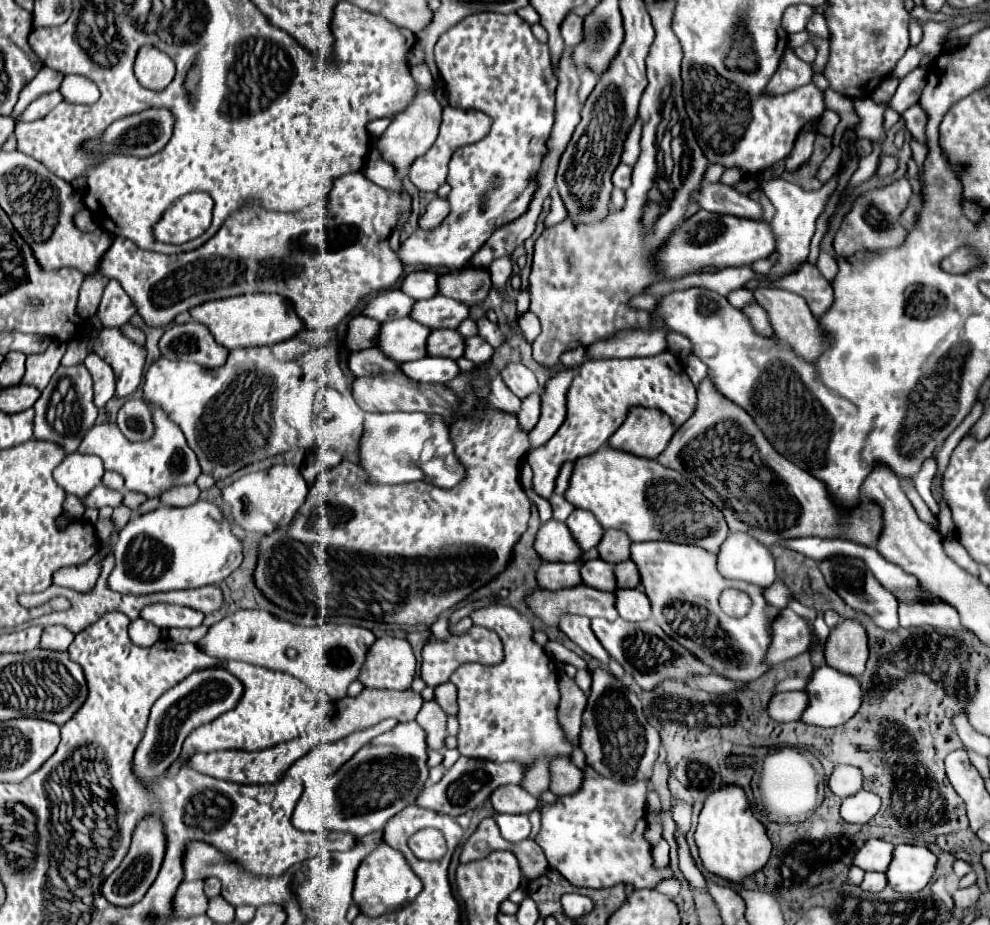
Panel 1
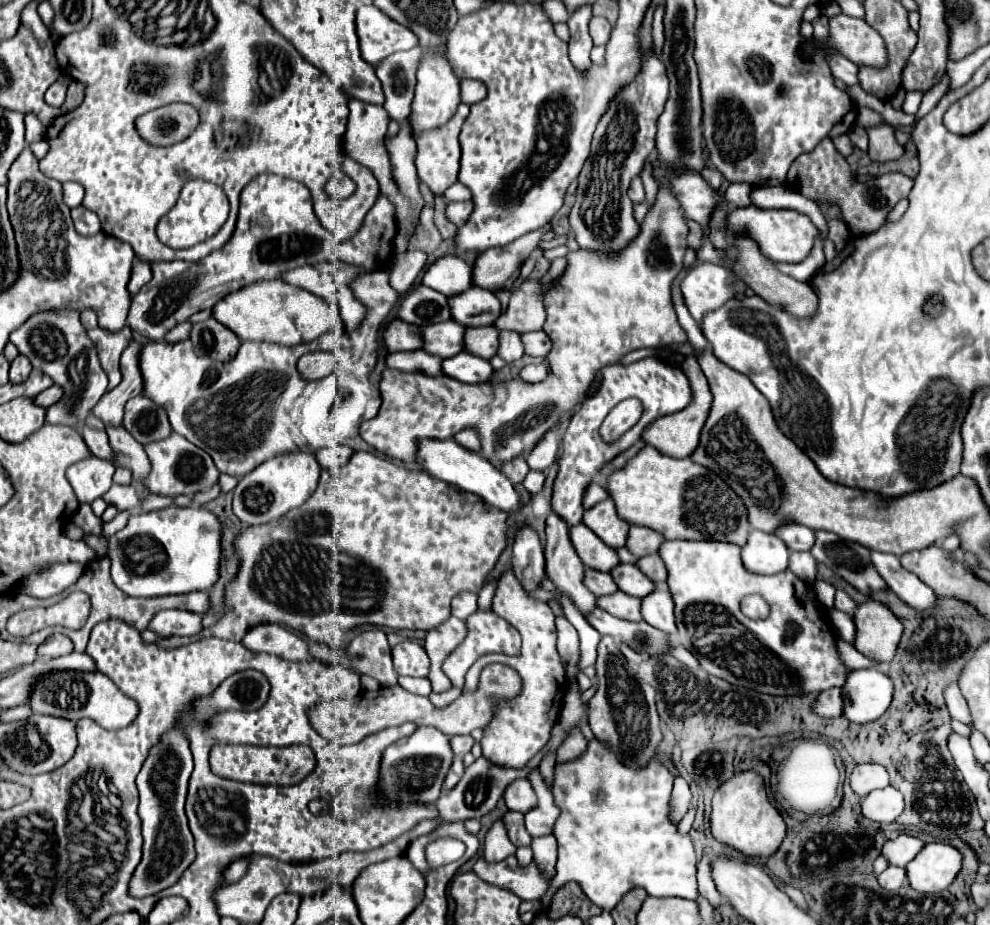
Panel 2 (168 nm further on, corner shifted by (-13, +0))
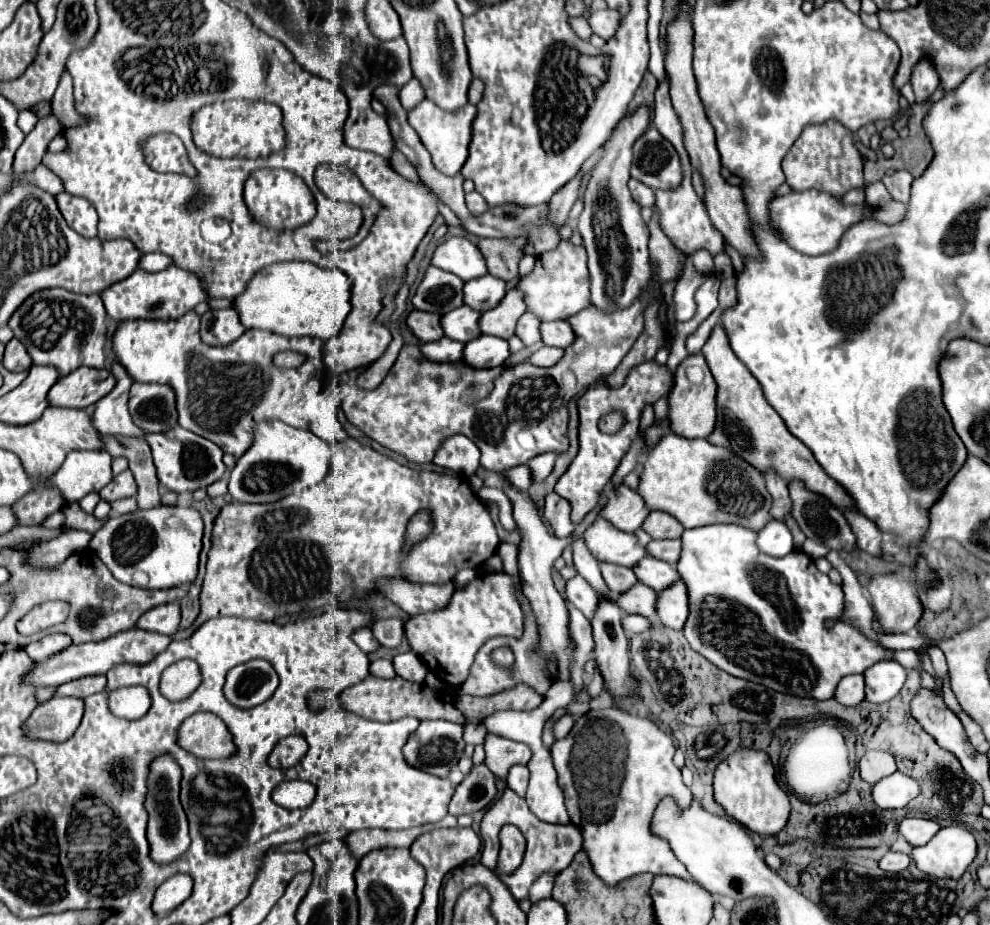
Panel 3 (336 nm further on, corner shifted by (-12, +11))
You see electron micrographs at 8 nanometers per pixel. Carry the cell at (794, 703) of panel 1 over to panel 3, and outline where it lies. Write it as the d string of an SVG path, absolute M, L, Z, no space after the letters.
M851 674L845 676L845 680L841 680L841 684L837 686L837 702L841 702L843 706L857 706L865 700L865 678L863 674Z

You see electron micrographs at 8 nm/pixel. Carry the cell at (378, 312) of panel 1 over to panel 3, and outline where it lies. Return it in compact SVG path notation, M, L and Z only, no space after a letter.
M429 266L411 302L417 310L437 312L437 314L451 312L463 306L463 282L455 274Z

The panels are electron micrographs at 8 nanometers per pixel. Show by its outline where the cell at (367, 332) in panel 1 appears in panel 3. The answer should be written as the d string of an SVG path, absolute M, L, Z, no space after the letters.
M413 310L407 318L407 326L413 330L413 334L421 342L433 342L433 340L439 340L439 338L445 336L439 320L441 320L441 314Z

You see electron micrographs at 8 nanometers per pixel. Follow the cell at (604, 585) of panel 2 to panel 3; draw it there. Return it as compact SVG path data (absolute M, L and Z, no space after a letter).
M607 562L601 564L601 574L603 574L603 580L613 594L623 594L639 582L631 568L615 566L615 564L607 564Z

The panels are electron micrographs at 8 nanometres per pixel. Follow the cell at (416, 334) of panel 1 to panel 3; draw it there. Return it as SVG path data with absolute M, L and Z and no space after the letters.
M461 306L453 312L443 314L441 324L443 324L443 330L445 330L447 338L467 344L469 340L481 336L479 318L481 318L479 310L473 310L469 306Z

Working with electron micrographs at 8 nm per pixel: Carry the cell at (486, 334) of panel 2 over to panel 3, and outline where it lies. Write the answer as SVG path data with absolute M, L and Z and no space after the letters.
M511 286L501 300L501 304L493 310L483 312L481 316L481 332L483 334L493 334L509 340L515 334L515 324L517 320L527 312L525 304L525 294L519 290L519 286Z

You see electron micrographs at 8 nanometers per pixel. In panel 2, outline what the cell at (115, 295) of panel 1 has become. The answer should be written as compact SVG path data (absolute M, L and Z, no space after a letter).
M136 259L134 265L132 265L132 277L130 277L130 283L128 283L128 291L130 291L132 297L140 291L140 287L144 283L150 281L150 275L152 275L150 265L144 263L144 261L140 261L140 259Z

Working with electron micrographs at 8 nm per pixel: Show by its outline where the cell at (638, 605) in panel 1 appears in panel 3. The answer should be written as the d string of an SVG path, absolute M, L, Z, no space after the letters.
M677 582L673 584L673 588L667 588L659 594L657 616L665 626L673 630L683 630L689 616L689 594L683 582Z

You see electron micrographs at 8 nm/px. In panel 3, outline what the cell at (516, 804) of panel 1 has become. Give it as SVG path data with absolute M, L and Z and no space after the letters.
M523 764L511 766L509 776L507 776L507 786L509 786L511 790L515 790L519 796L525 796L527 784L529 784L529 770L527 770Z

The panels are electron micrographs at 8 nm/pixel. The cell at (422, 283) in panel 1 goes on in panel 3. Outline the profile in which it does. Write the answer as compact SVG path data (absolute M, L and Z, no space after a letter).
M467 238L443 240L437 246L431 264L459 276L463 282L487 274L487 264L481 250Z

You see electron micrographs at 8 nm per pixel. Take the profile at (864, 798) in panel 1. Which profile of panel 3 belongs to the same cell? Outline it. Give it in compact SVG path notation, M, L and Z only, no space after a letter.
M895 772L873 786L873 800L879 808L905 808L913 798L917 798L921 786L911 776Z

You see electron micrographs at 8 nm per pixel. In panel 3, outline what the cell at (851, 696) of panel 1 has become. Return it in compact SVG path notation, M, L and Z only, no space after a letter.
M895 660L875 664L873 668L869 668L869 672L863 674L865 674L867 700L875 704L895 698L907 680L907 670Z

